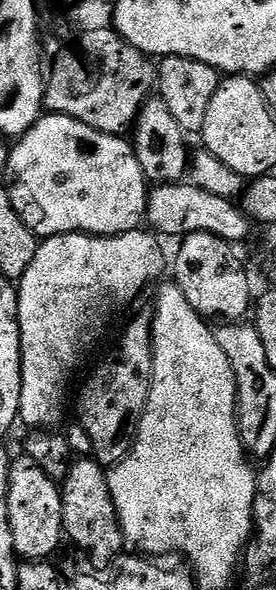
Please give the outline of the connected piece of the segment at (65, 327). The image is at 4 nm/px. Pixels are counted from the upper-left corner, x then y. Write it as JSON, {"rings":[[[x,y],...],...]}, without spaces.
{"rings":[[[138,230],[136,232],[124,232],[118,236],[87,236],[83,232],[72,232],[62,236],[46,236],[38,243],[37,253],[27,266],[27,274],[19,281],[17,288],[17,321],[19,322],[19,334],[21,335],[21,415],[20,423],[33,424],[37,430],[53,430],[58,427],[61,415],[65,412],[65,391],[69,388],[69,379],[73,376],[73,371],[77,368],[77,363],[81,360],[81,355],[89,348],[89,343],[93,340],[93,332],[101,332],[105,328],[105,323],[112,318],[113,312],[121,312],[152,280],[157,280],[161,276],[161,271],[166,271],[167,256],[161,249],[162,241],[158,239],[152,231]]]}

